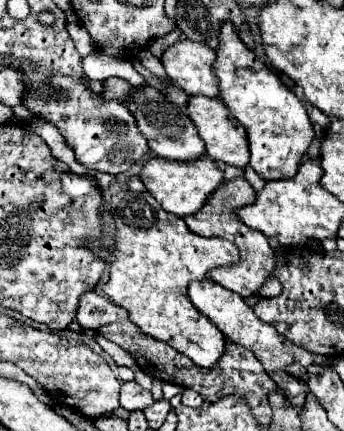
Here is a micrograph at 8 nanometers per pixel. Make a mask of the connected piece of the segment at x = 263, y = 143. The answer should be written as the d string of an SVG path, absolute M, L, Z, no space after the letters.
M232 23L224 25L216 55L214 71L220 81L220 97L230 113L248 131L250 167L264 181L294 177L304 153L314 139L314 127L308 119L304 103L280 81L280 77L270 67L266 67L256 57L252 49L240 41Z

